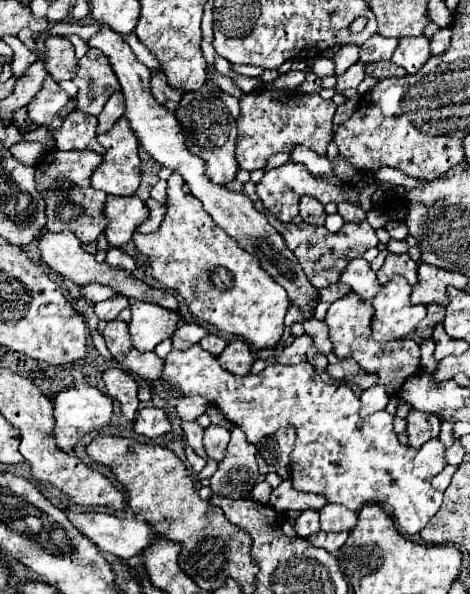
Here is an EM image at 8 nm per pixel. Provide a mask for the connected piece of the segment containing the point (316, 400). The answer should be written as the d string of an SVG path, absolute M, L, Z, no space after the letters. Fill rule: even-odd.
M192 345L188 351L170 351L162 373L162 383L172 391L198 393L208 399L246 433L250 443L258 443L260 437L270 435L280 427L292 425L296 429L296 445L290 455L290 479L298 491L324 495L328 503L342 503L352 511L360 511L368 503L378 503L388 509L388 513L396 519L400 533L406 537L420 533L442 505L442 491L432 487L432 477L446 467L446 447L438 439L430 439L422 449L400 445L392 427L392 417L386 411L360 417L360 399L356 393L340 381L324 383L316 369L306 361L300 365L274 363L258 375L250 373L246 377L236 377L228 371L222 371L216 355L210 355L200 345Z

